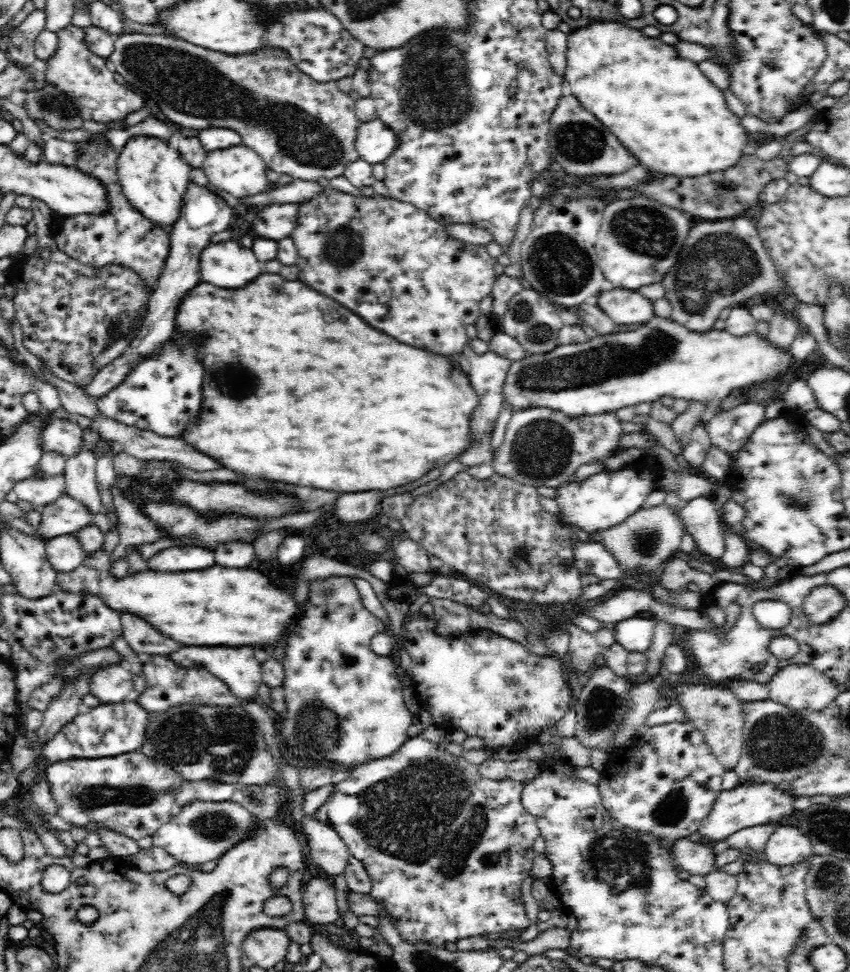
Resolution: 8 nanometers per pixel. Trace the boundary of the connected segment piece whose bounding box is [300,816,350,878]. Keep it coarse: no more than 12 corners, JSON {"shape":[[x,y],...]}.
{"shape":[[304,816],[310,858],[322,876],[344,874],[350,850],[332,826]]}

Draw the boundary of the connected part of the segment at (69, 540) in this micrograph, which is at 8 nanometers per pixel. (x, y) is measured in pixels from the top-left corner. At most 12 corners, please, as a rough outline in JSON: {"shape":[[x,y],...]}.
{"shape":[[78,534],[46,540],[48,560],[72,572],[86,560]]}

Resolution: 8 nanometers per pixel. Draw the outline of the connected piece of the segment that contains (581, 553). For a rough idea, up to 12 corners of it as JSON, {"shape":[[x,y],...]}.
{"shape":[[596,542],[574,550],[574,566],[600,580],[624,576],[612,554]]}

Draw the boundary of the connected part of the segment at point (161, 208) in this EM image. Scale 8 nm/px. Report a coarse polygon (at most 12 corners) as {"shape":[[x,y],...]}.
{"shape":[[134,138],[120,186],[154,226],[174,226],[190,164],[174,144]]}

